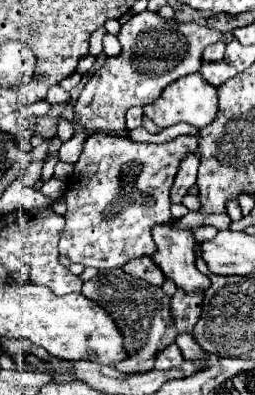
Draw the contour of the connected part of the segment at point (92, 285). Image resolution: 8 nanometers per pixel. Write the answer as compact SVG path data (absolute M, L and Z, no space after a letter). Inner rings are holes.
M120 268L98 272L96 278L84 282L82 294L94 300L98 306L102 306L102 310L106 310L116 322L116 326L122 330L126 354L130 354L130 358L116 364L118 372L140 374L150 370L156 354L166 346L170 346L176 338L174 318L170 316L170 298L162 292L162 288L156 288L144 280L132 278Z

